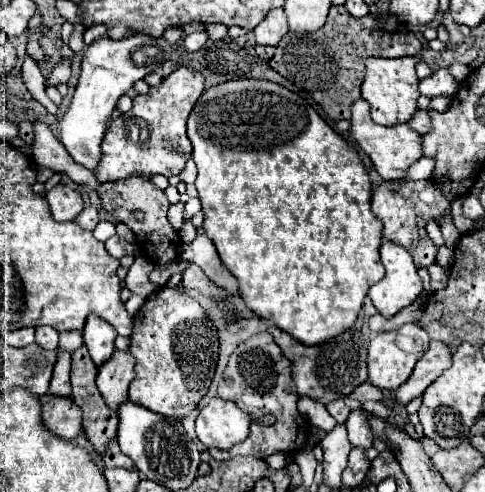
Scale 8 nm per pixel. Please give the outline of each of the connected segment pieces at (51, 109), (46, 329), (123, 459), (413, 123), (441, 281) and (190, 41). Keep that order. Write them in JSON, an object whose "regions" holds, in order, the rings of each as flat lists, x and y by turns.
{"regions":[[[27,54,22,65,21,73,23,82,32,97,42,104,50,114,58,117,58,108,56,104,45,92,44,77,42,76,40,68]],[[38,326,36,328,36,342,44,350,56,350,58,348,58,332,52,330,50,326]],[[112,438,112,442,108,442,108,450,104,452,104,462,106,462,106,466,120,466,120,468,134,466,134,462,126,454,122,454,122,450,118,448,116,438]],[[416,110,416,114,410,118,410,122,408,122,408,126,412,128,412,130,416,130,418,134,426,134,428,132,428,112,426,110]],[[432,264,432,266,428,266,428,272,430,272,432,292,436,292,436,290,440,290,440,288,446,286,446,282,448,282,448,270,446,268,442,268,438,264]],[[206,32,190,34,190,36,184,38,184,48,186,48,188,52,196,52,196,50,200,50,200,48,206,44,206,40,208,40,208,34,206,34]]]}

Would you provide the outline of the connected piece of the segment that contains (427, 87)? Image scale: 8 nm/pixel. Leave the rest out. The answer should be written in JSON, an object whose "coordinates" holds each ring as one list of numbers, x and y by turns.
{"coordinates":[[440,68,428,78,422,78,418,84,418,90,422,96,434,98,434,96,454,96,458,90,458,82,448,74,446,68]]}

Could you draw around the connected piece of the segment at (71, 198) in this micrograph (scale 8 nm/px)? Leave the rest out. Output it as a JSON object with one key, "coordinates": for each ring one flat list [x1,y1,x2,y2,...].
{"coordinates":[[54,186,50,192,46,192,46,200,50,206,52,218,58,222,76,220,76,216,84,208,80,194,70,186]]}

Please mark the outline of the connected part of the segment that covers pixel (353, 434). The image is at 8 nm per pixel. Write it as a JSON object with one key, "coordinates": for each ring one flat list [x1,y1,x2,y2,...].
{"coordinates":[[354,408,346,420,346,428,348,428,348,440,352,442,352,446,358,446,358,448,370,448,372,446,372,432,370,432,370,426,366,424,366,414,362,408]]}

